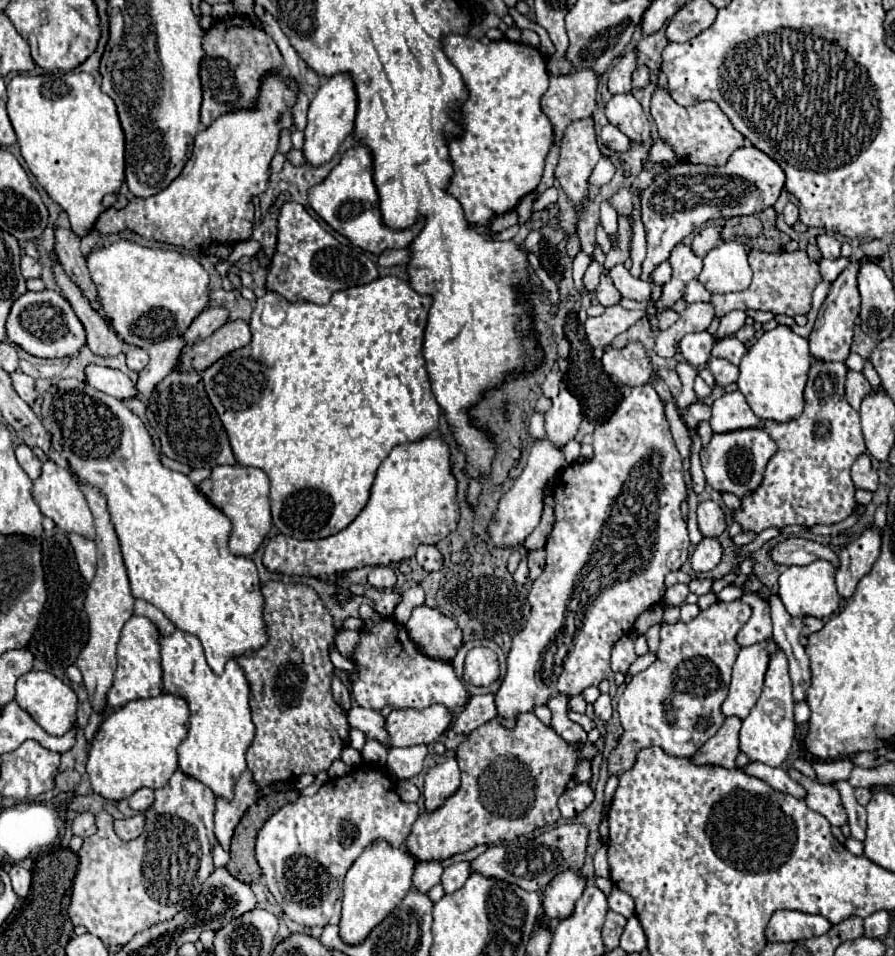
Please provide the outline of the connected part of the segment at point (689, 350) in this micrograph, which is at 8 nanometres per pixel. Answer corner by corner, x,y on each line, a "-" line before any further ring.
701,331
695,335
685,335
679,343
679,353
693,367
703,369
707,365
707,361
711,359
713,345
715,345
715,339
707,331

